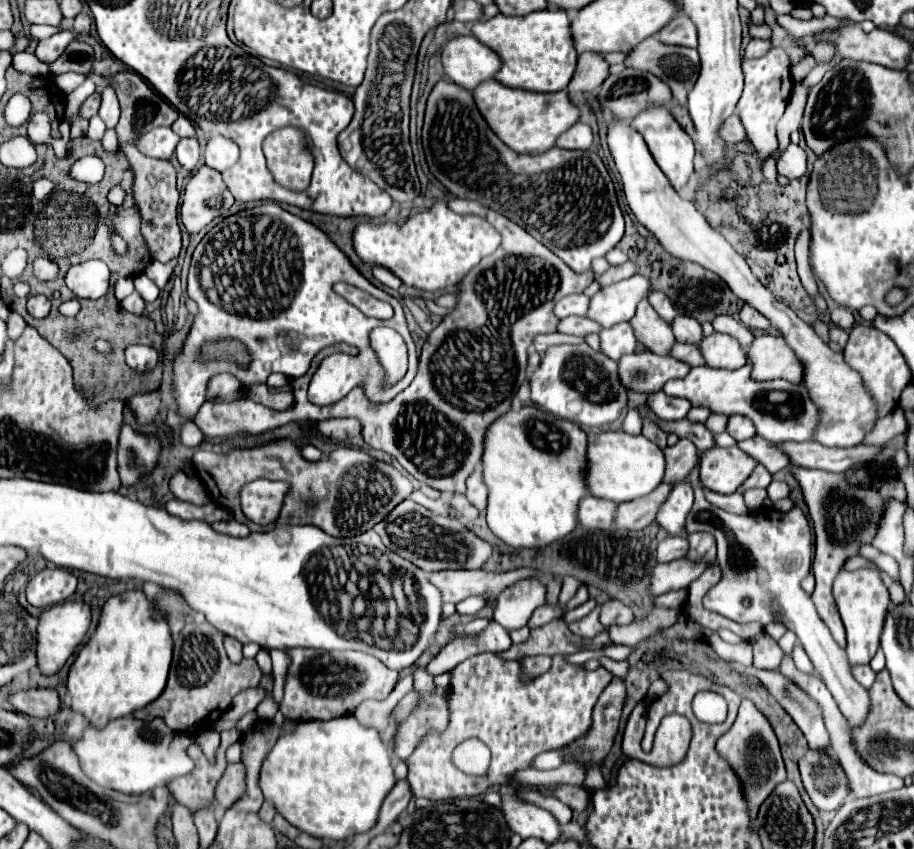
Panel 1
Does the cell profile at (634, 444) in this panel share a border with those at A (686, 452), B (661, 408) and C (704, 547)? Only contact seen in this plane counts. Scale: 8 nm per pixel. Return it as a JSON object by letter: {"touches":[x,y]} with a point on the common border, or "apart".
{"A":{"touches":[665,465]},"B":"apart","C":"apart"}

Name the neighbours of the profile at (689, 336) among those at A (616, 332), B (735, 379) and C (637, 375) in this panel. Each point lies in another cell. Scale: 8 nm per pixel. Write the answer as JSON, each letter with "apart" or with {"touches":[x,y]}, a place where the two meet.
{"A":"apart","B":"apart","C":"apart"}

